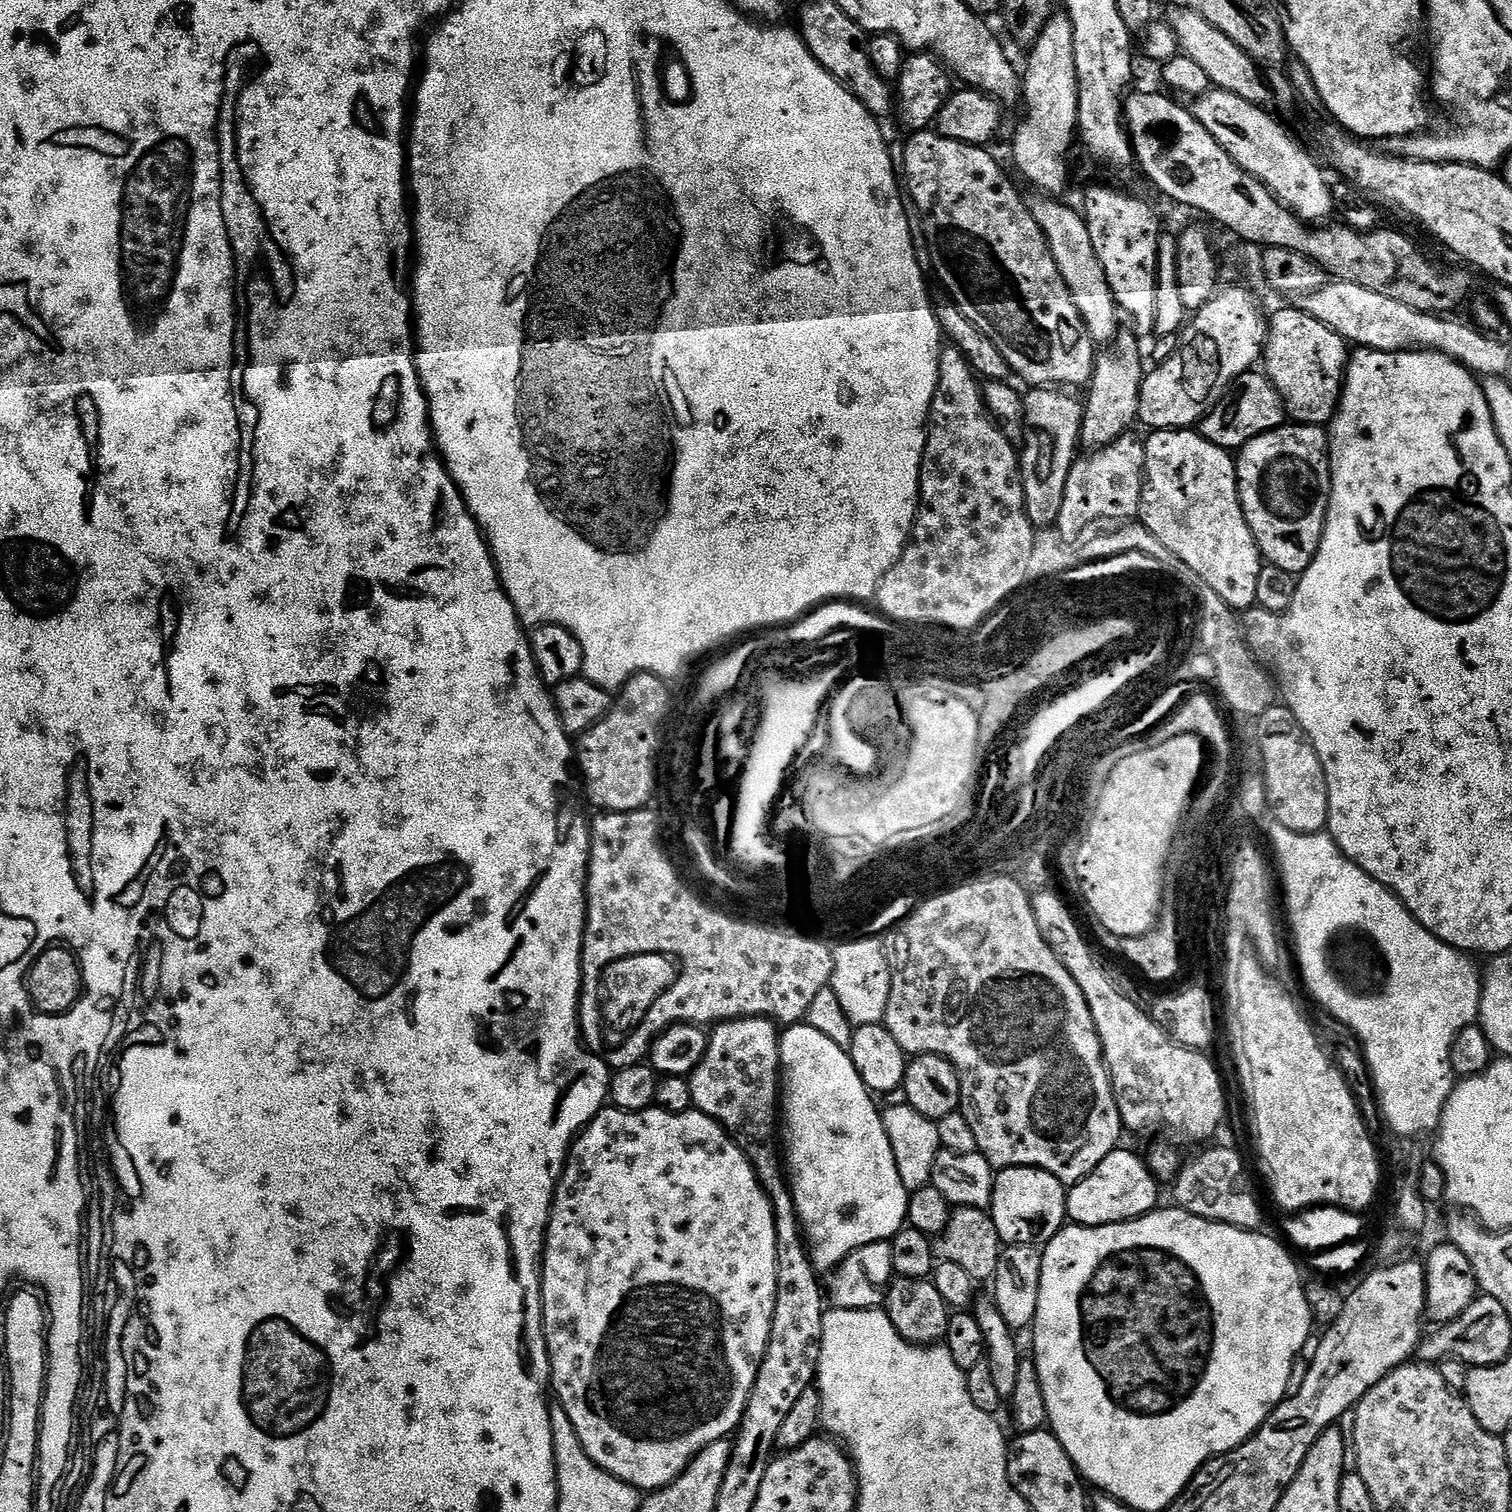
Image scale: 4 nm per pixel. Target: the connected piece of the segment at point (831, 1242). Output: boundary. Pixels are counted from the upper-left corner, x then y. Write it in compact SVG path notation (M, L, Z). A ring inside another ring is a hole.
M806 1022L785 1027L780 1037L780 1074L786 1176L812 1265L817 1273L828 1274L854 1250L879 1240L891 1241L905 1227L910 1190L902 1182L902 1174L898 1174L881 1109L876 1109L873 1093L862 1082L845 1049Z

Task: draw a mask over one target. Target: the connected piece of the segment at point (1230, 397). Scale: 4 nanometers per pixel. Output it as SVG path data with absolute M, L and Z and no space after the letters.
M1253 370L1240 376L1228 395L1200 421L1198 431L1201 436L1214 442L1214 446L1239 450L1246 442L1281 427L1285 420L1284 403L1278 390L1274 390L1263 371Z

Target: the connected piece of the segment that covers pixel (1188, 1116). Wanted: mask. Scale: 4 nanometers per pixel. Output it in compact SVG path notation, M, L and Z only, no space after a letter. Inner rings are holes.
M1052 890L1037 891L1032 896L1032 909L1042 938L1046 938L1062 966L1070 970L1090 1006L1090 1014L1094 1014L1094 1026L1104 1051L1104 1065L1108 1070L1116 1068L1116 1072L1108 1072L1108 1076L1112 1079L1123 1127L1132 1132L1160 1132L1165 1128L1188 1140L1214 1139L1228 1112L1224 1080L1215 1062L1203 1051L1184 1048L1171 1040L1145 1009L1143 1012L1130 997L1116 989L1107 970L1096 964L1096 956L1087 938L1080 933L1071 910ZM1122 1056L1126 1058L1124 1080L1120 1080L1120 1076L1114 1078L1114 1074L1122 1070Z

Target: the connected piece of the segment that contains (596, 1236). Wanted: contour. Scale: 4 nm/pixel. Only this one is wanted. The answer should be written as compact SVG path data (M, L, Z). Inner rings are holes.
M605 1106L584 1127L583 1132L572 1142L572 1149L568 1151L568 1161L564 1164L564 1173L556 1183L556 1196L552 1199L552 1214L548 1217L548 1230L544 1246L544 1263L540 1278L540 1289L544 1299L544 1333L548 1343L548 1357L552 1363L552 1378L550 1381L551 1391L556 1392L555 1399L566 1410L586 1454L596 1463L599 1468L606 1470L611 1476L617 1476L619 1480L625 1480L631 1488L647 1494L657 1492L659 1488L665 1488L670 1482L674 1482L688 1469L688 1463L710 1446L710 1442L718 1442L731 1437L739 1429L740 1420L746 1410L746 1402L752 1393L752 1387L756 1381L756 1375L760 1369L760 1363L770 1342L770 1330L774 1318L774 1306L776 1305L776 1215L772 1212L770 1198L760 1185L756 1171L746 1158L743 1150L737 1146L735 1140L728 1135L714 1118L710 1118L704 1112L667 1112L655 1106L642 1110L641 1112L627 1112L621 1108Z

